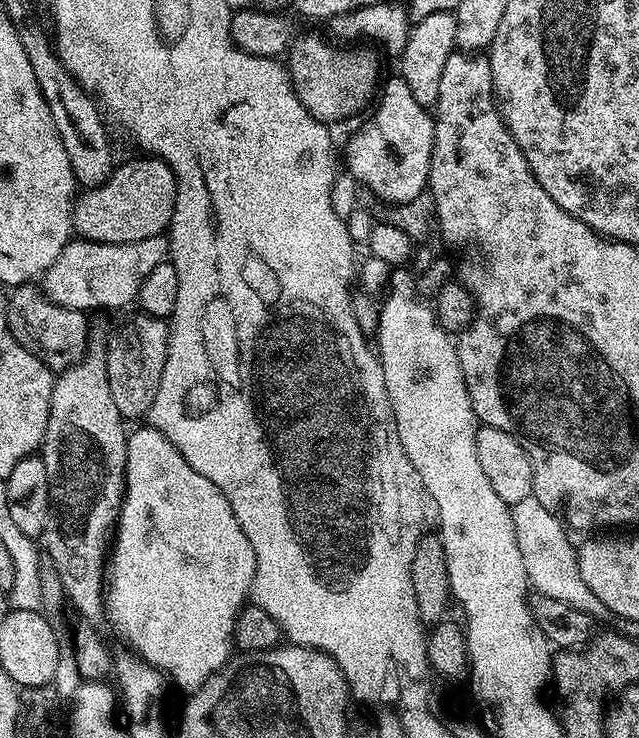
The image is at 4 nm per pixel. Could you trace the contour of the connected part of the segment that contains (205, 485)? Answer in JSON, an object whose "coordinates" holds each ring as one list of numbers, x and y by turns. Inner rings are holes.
{"coordinates":[[143,426,144,428,131,429,128,432,128,449,126,450,126,474,124,475,124,501,120,504,120,517,116,520,114,529,114,539,110,544,110,555,106,560,106,583,104,586,104,610,106,620,112,623,112,628,125,640,127,647,131,649,135,655,139,656,144,663,154,666,159,672,163,672,169,681,172,680,178,687,184,691,184,694,196,692,215,672,220,671,225,664,228,663,234,652,233,636,235,634,235,624,239,614,249,603,252,583,256,577,256,555,254,554,254,546,250,546,250,538,246,538,246,530,242,530,242,526,238,522,238,518,234,518,234,510,230,510,230,502,226,498,226,494,222,494,222,490,218,490,218,486,214,486,214,482,210,482,210,478,202,478,202,474,198,474,198,470,194,470,194,466,190,466,190,462,186,462,186,458,182,458,182,454,174,446,174,442,170,442,164,435,151,426]]}

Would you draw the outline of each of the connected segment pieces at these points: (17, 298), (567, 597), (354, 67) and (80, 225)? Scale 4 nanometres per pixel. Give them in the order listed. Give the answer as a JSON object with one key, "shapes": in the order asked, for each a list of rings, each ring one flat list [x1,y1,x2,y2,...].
{"shapes":[[[35,283,17,284,6,301,6,318,10,326,10,334,30,354,34,354,53,373,64,372,70,366,74,366,88,351,88,337,90,335,90,323,85,313,55,304,49,296,44,295,43,287]],[[530,495,511,505,511,522,514,523,514,534,528,585,535,593,570,604,574,610,590,615,596,622,613,619,609,607,582,580,576,560,577,549,574,544,572,546,561,517,547,510,536,496]],[[304,36,299,40,300,37,286,52,286,67,302,106,310,110,314,119,344,120,354,115,372,95,377,95,375,51,364,46,327,44,320,36]],[[144,158,148,160,128,160,125,164,117,163,113,167,112,173,108,175,108,181,100,184,96,188,84,188,77,195,72,206,72,226,77,237,93,240,99,244,133,244,134,242,142,242,142,238,154,238,155,236,165,235,169,231,172,223,172,215,176,209,176,175,172,173,172,168,165,160,159,158]]]}

